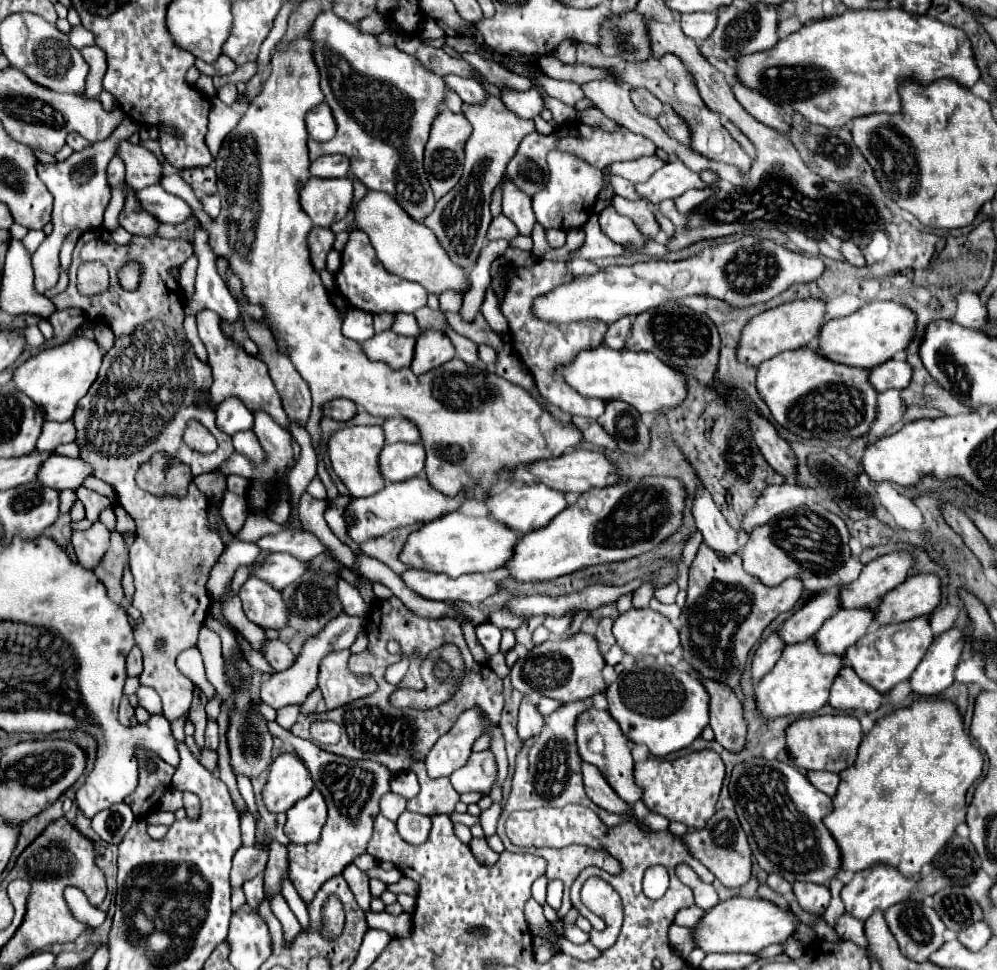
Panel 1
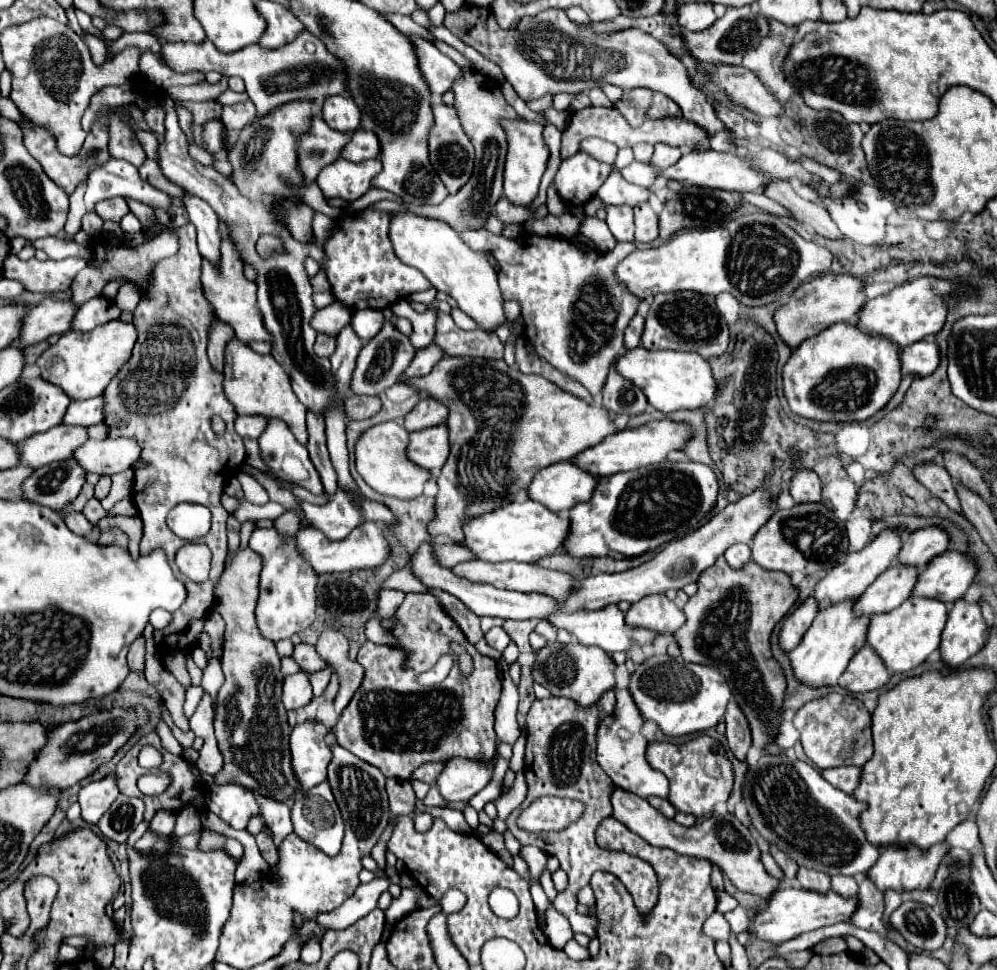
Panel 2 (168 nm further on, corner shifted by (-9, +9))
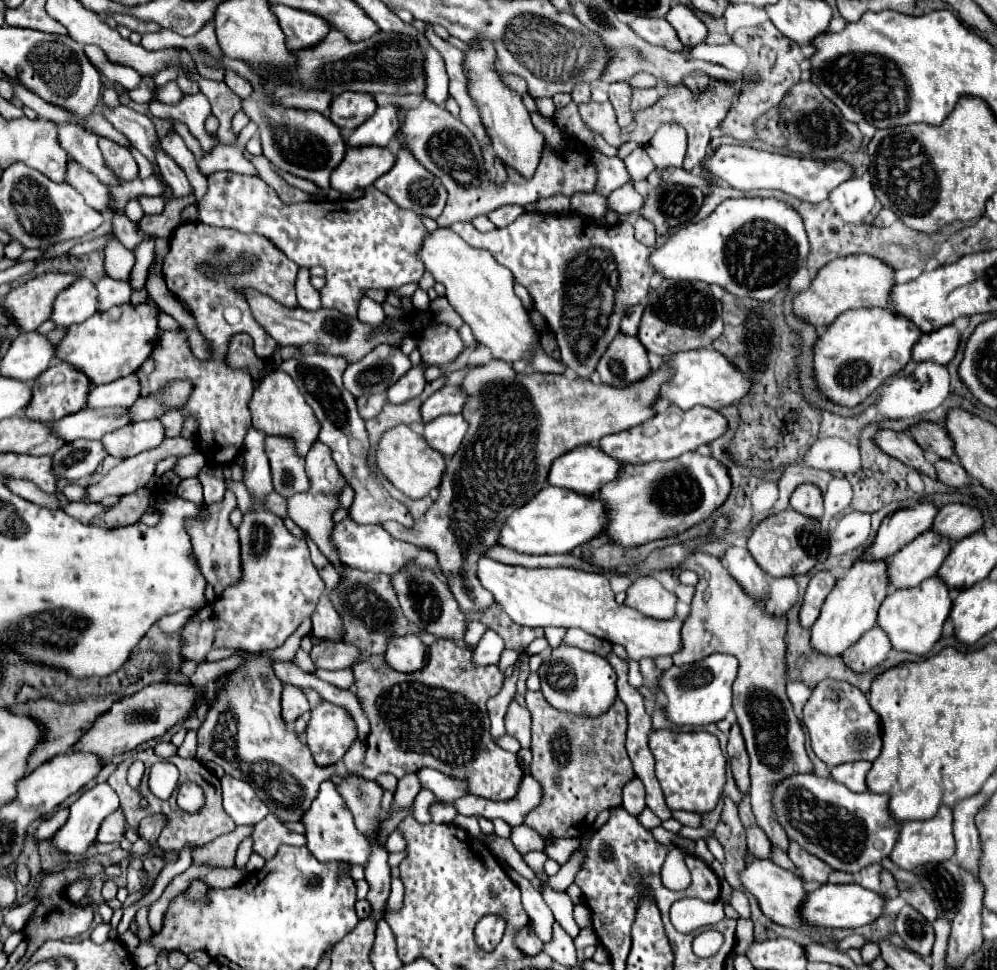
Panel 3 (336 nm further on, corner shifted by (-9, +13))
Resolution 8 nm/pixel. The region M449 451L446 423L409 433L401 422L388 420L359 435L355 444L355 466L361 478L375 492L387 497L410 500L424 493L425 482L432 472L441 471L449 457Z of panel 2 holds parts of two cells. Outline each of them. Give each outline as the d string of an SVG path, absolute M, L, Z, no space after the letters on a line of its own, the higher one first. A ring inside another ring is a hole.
M388 420L359 435L355 444L355 466L361 478L375 492L403 500L417 498L424 493L423 487L432 472L409 461L406 455L409 434L401 422Z
M446 423L410 432L406 455L409 461L427 471L440 472L449 457L449 432Z

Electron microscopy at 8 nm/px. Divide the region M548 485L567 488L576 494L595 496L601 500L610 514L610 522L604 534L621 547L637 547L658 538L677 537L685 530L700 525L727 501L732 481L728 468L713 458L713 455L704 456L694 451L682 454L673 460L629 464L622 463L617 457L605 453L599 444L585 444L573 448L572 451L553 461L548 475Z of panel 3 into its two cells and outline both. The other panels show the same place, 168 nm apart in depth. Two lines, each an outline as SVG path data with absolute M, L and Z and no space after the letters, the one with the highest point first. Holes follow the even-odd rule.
M585 444L584 446L573 448L572 451L566 452L565 455L559 456L553 461L548 475L548 485L567 488L567 490L576 494L595 496L605 484L617 479L623 465L624 463L618 460L617 457L602 451L599 444Z
M694 451L673 460L624 463L617 479L605 484L595 497L605 504L610 514L604 534L621 547L637 547L658 538L677 537L700 525L727 501L731 487L725 465L713 455L704 456Z

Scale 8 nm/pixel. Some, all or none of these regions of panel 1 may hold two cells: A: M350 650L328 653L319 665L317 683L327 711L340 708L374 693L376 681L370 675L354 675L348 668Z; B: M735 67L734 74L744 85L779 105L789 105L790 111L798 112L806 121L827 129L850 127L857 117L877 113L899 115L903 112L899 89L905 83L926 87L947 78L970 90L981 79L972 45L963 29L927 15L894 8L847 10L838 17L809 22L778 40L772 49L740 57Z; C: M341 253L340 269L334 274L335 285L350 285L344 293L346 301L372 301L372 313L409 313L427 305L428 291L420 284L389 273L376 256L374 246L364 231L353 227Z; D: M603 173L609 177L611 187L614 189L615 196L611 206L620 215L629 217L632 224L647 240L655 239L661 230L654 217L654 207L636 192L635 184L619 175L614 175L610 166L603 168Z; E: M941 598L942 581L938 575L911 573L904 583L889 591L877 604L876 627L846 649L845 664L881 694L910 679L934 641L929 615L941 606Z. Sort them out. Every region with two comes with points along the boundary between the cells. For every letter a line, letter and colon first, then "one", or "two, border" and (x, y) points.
A: one
B: one
C: one
D: two, border (615, 195), (621, 195), (630, 200), (642, 199)
E: two, border (928, 616), (922, 614), (901, 622), (879, 624), (876, 626)

